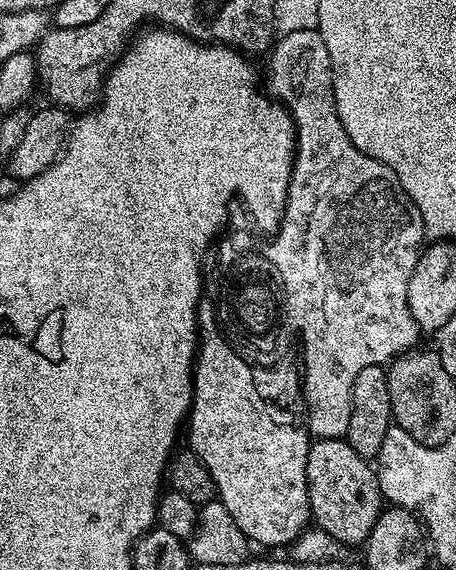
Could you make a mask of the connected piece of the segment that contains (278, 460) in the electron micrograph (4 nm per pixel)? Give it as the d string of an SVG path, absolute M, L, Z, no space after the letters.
M208 333L208 341L204 341L204 353L200 353L200 377L192 377L192 408L188 411L186 437L187 433L187 448L195 453L199 461L210 471L216 484L216 497L226 507L226 511L230 511L234 523L238 523L238 527L247 535L249 542L256 544L257 541L260 545L288 547L305 529L309 528L306 459L308 458L310 434L304 425L292 425L292 421L288 421L288 417L280 417L280 413L272 413L272 409L264 409L264 405L260 405L260 397L256 397L256 389L252 389L252 381L248 381L248 369L244 369L244 365L240 365L240 361L236 361L236 357L232 357L232 353L228 353L228 349L224 349L224 345L220 345L220 337L216 337L216 333Z

